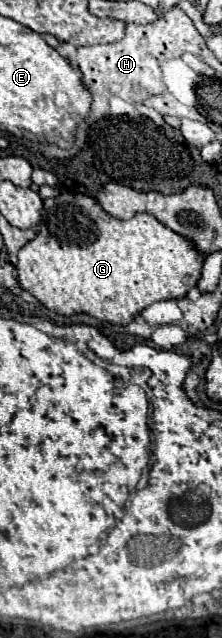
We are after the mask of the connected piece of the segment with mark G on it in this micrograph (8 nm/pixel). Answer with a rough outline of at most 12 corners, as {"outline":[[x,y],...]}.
{"outline":[[44,201],[22,289],[126,325],[184,297],[204,259],[148,211]]}

